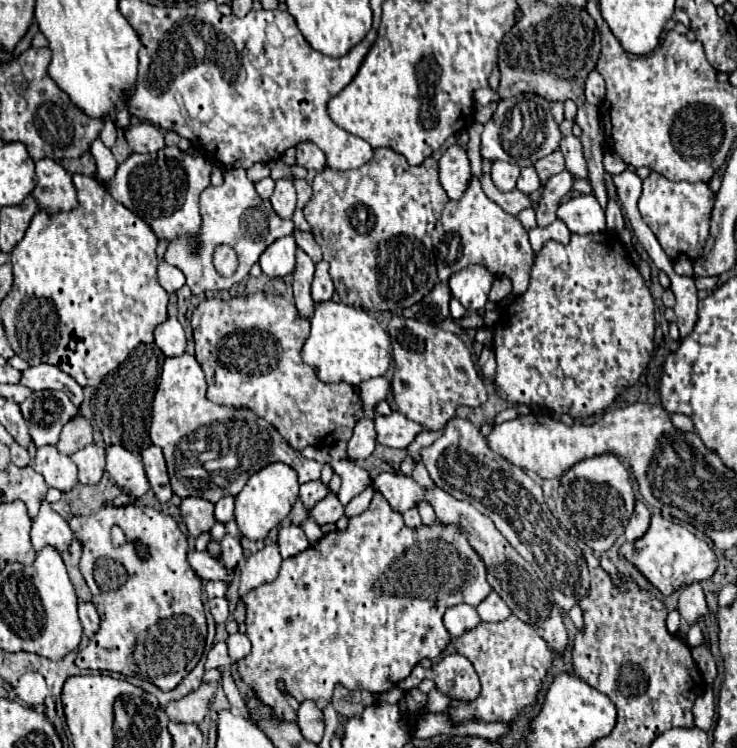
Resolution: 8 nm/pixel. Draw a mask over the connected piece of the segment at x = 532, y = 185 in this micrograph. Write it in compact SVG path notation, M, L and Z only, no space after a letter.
M534 167L522 169L522 173L520 173L518 181L516 181L516 189L526 193L526 195L530 195L536 189L540 189L540 179L538 179L538 173L536 173Z

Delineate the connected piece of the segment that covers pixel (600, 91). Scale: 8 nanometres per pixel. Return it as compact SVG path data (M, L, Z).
M592 69L586 79L586 101L588 103L600 103L604 97L604 79L598 73L598 69Z

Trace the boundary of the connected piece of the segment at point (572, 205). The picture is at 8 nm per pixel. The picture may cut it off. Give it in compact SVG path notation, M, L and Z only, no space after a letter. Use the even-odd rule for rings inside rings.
M580 195L558 207L558 217L568 225L572 233L600 233L606 229L604 209L598 205L596 197Z

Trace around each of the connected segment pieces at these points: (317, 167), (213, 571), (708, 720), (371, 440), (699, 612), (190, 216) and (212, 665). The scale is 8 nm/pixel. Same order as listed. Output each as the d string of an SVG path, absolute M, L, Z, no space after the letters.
M300 143L296 147L298 151L298 165L306 167L306 169L314 169L314 171L322 171L326 167L326 155L320 147L316 147L314 143Z
M192 549L188 553L188 563L196 571L196 575L206 581L224 581L228 585L232 583L232 573L226 571L208 551L198 553L196 549Z
M712 693L698 697L692 713L694 713L694 725L702 731L708 731L714 725L714 697L712 697Z
M364 417L356 423L354 435L348 441L348 457L350 459L366 459L372 455L376 447L376 431L374 431L374 421Z
M698 583L686 585L680 593L680 601L678 601L678 611L680 617L686 625L694 625L700 617L708 615L708 607L706 607L706 599L702 593L702 587Z
M164 147L156 155L140 155L132 153L116 171L116 177L108 185L110 195L120 201L126 209L132 209L142 221L150 225L150 229L156 233L158 241L174 241L180 235L196 235L202 225L198 199L200 193L210 185L210 169L212 165L204 157L190 157L188 153L180 151L178 147Z
M216 643L210 651L208 651L208 657L206 657L206 663L204 663L206 669L222 669L222 671L228 671L232 667L232 659L228 655L228 649L226 649L226 643Z

